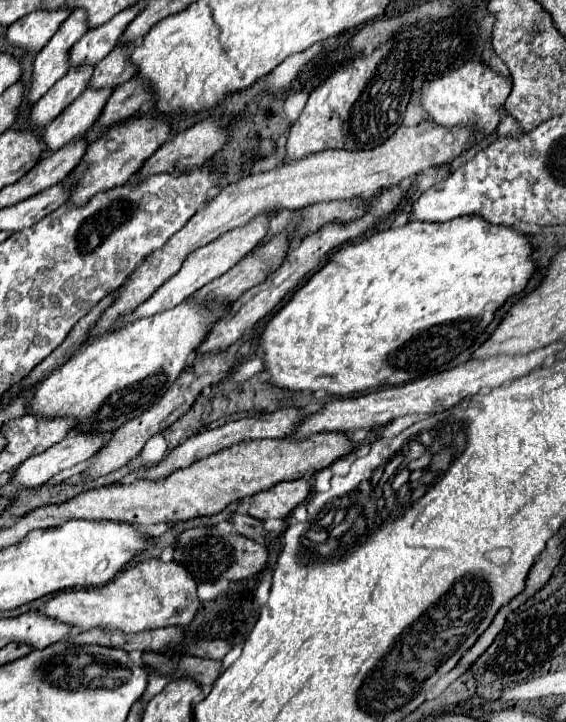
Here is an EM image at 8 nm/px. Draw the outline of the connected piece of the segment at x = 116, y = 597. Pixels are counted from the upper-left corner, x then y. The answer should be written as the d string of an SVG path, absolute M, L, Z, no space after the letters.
M149 558L117 574L117 578L105 586L59 592L45 606L41 606L41 612L57 618L59 622L73 624L79 632L101 626L105 630L121 630L129 634L165 626L187 626L195 618L199 606L197 582L185 566Z

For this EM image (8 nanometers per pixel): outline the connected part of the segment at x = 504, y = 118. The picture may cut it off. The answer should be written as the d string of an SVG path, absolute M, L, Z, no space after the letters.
M501 108L501 126L497 128L497 132L501 132L501 138L521 138L525 136L525 130L521 130L515 122L513 116L509 116L505 112L505 108Z

